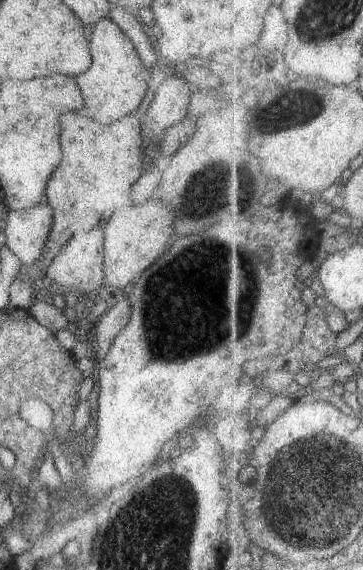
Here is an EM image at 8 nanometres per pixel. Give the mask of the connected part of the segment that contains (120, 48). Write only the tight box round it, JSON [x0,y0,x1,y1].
[73,16,165,124]

